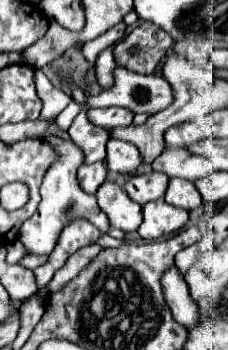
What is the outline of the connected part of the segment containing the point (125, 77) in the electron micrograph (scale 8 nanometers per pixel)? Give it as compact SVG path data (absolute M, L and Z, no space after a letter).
M121 66L115 68L115 84L97 96L87 96L85 108L125 106L135 114L157 114L173 102L173 90L163 76L141 76Z

